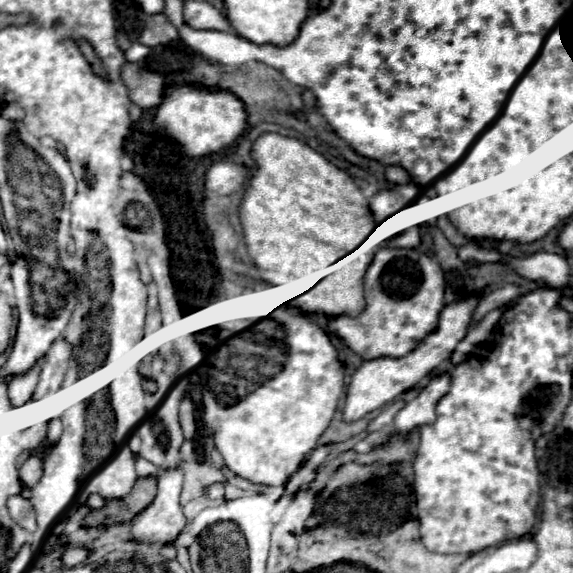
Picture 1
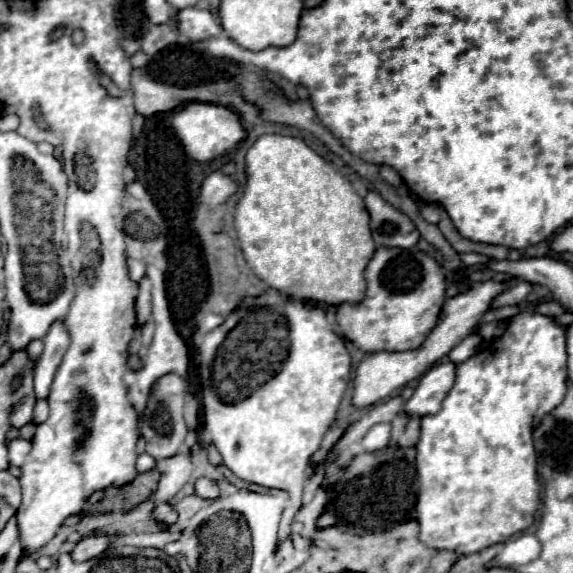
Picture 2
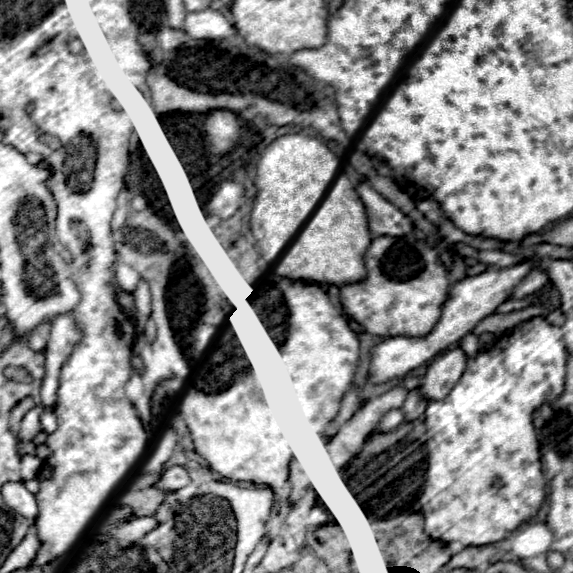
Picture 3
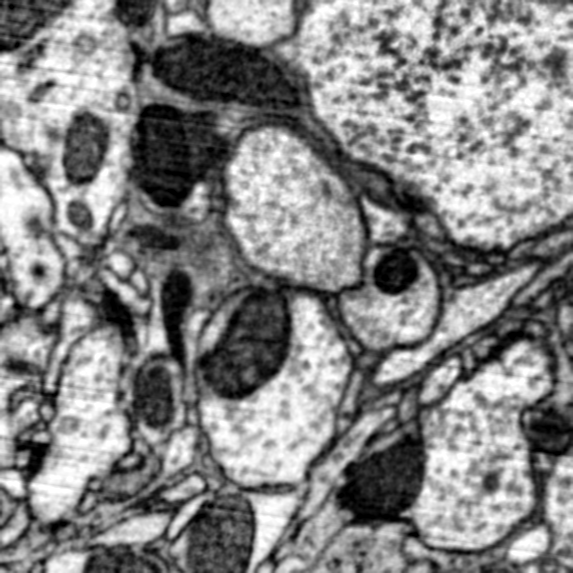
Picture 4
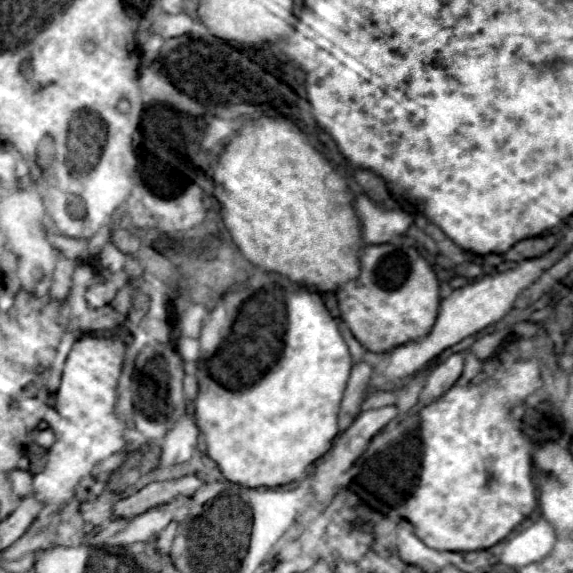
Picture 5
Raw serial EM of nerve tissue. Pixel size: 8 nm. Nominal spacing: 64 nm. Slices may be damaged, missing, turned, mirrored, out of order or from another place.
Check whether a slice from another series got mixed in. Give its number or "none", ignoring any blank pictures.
none

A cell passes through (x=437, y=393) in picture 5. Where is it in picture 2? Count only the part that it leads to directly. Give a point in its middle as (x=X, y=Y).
(x=438, y=381)

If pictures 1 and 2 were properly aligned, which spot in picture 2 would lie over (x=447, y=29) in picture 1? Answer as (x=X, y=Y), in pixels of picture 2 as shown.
(x=445, y=31)

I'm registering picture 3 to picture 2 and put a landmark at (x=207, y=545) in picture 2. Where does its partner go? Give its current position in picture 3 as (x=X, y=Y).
(x=188, y=536)

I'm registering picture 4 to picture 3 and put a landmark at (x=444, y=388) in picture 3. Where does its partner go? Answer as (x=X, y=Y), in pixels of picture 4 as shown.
(x=436, y=398)

